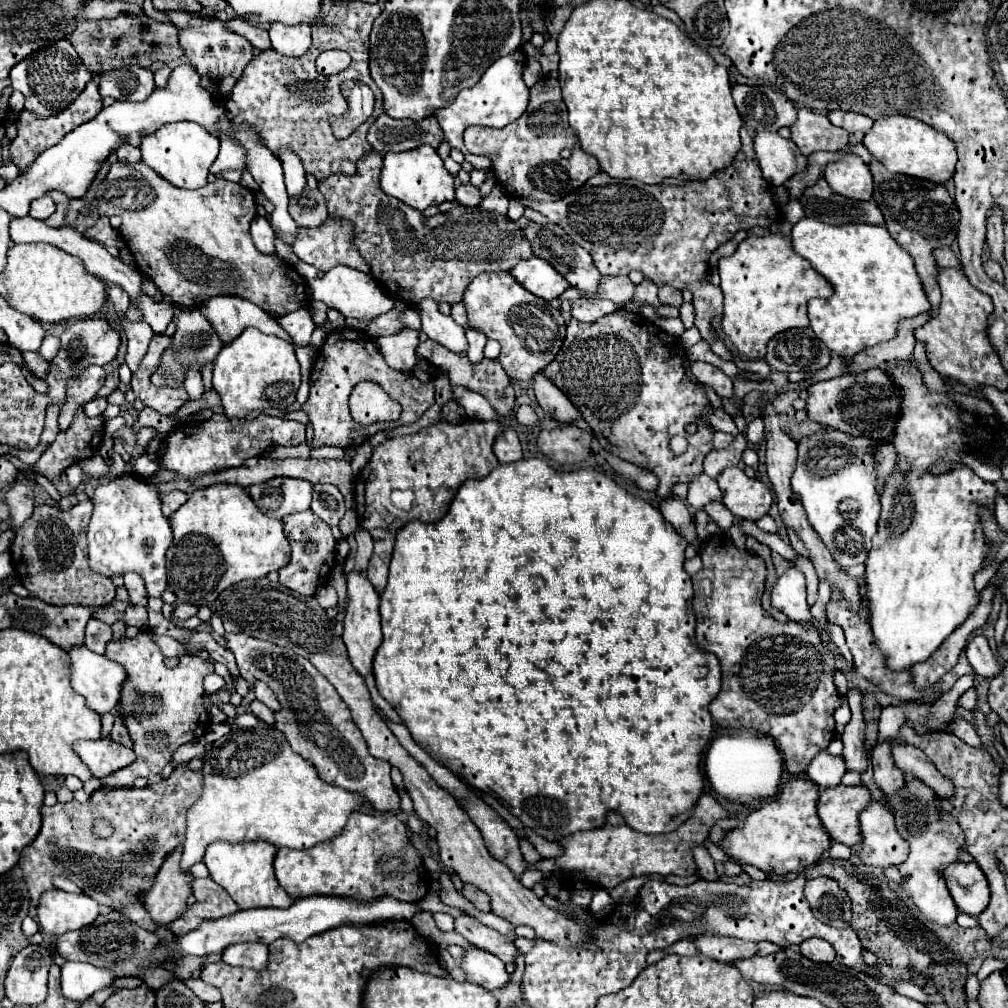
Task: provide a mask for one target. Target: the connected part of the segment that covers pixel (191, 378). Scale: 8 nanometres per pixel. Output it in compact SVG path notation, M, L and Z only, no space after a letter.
M193 366L191 372L187 374L183 386L185 386L187 394L189 394L189 400L197 400L197 398L201 398L201 394L203 394L203 382L201 382L201 374L197 372L195 366Z

